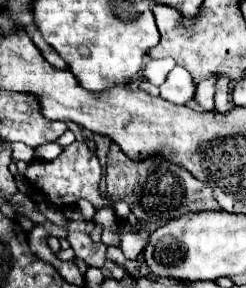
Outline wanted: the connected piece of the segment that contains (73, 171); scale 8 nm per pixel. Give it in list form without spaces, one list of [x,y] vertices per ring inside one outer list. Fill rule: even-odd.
[[[78,140],[74,144],[70,144],[70,146],[66,146],[62,150],[62,154],[52,162],[30,162],[28,170],[24,174],[24,178],[30,182],[30,186],[44,192],[48,202],[58,206],[58,208],[72,206],[80,198],[90,200],[94,204],[94,208],[108,206],[110,202],[106,198],[102,198],[100,192],[98,192],[100,176],[102,176],[102,168],[100,168],[100,160],[98,160],[96,152],[90,150],[84,142],[78,142]]]

